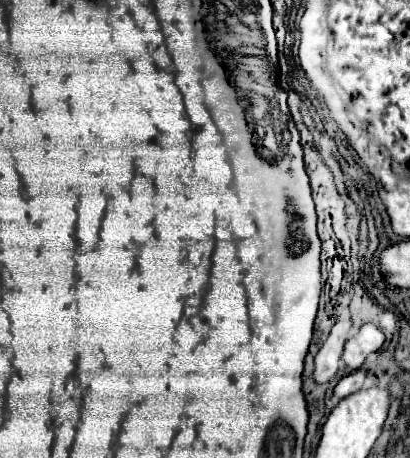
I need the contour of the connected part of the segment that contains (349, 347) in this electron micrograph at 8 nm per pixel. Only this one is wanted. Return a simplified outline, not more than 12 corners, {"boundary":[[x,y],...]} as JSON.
{"boundary":[[367,323],[345,343],[343,361],[359,369],[385,333]]}

